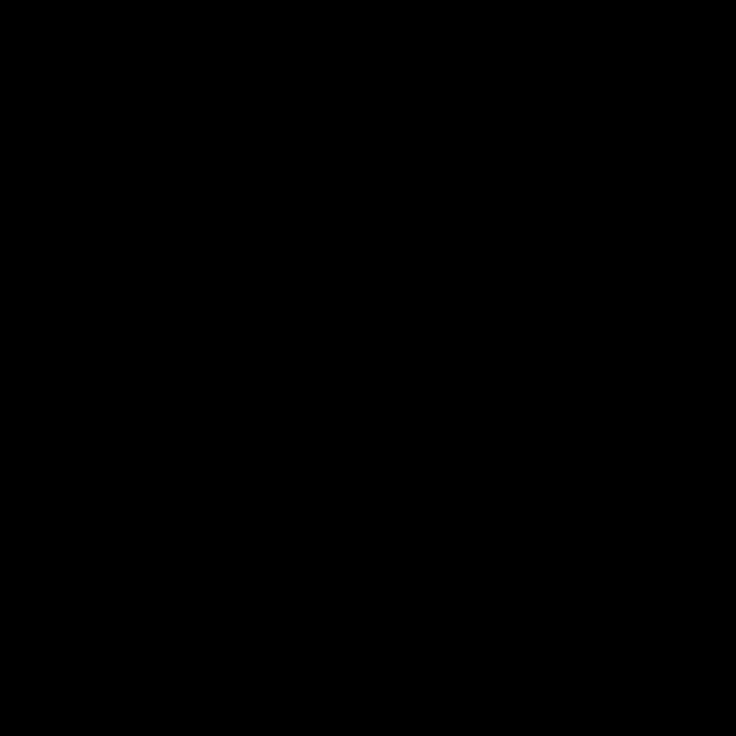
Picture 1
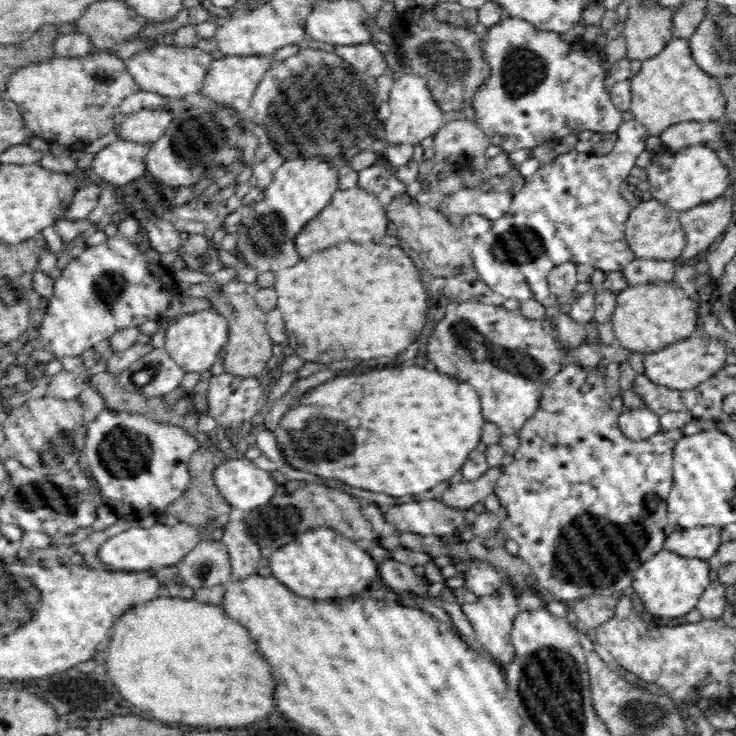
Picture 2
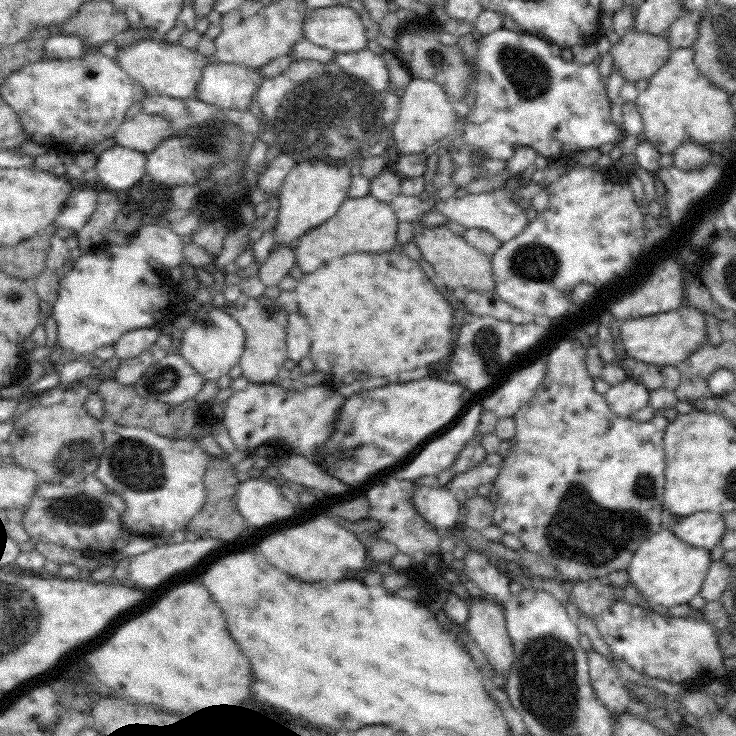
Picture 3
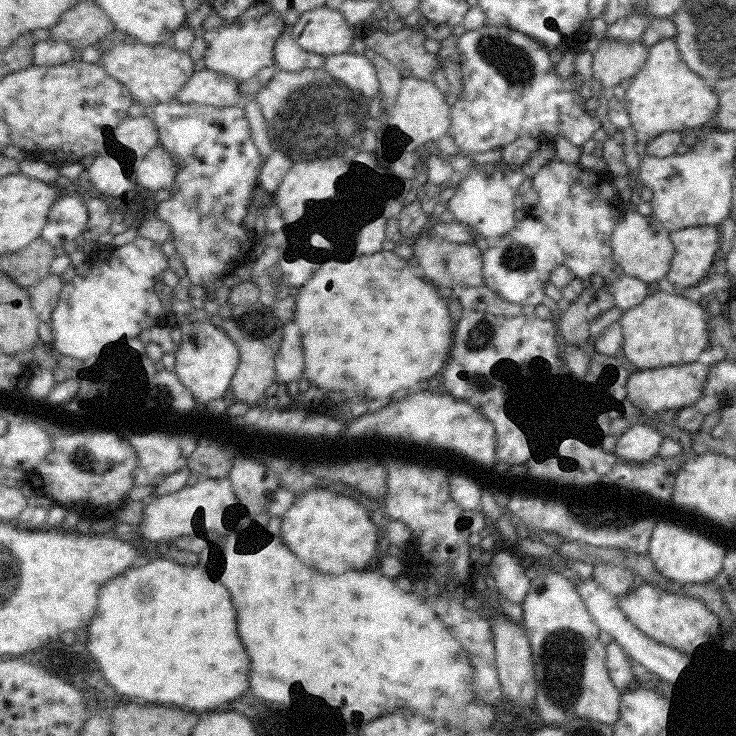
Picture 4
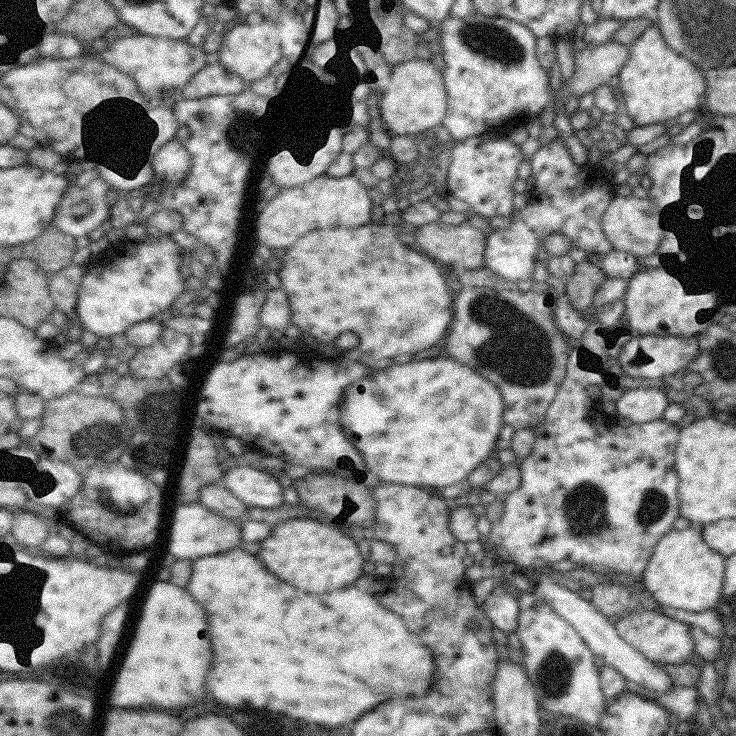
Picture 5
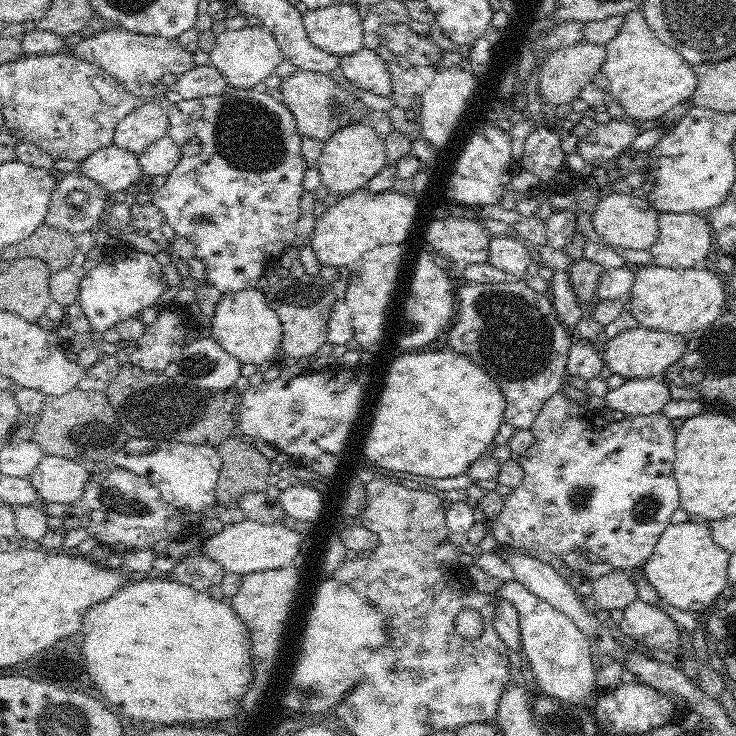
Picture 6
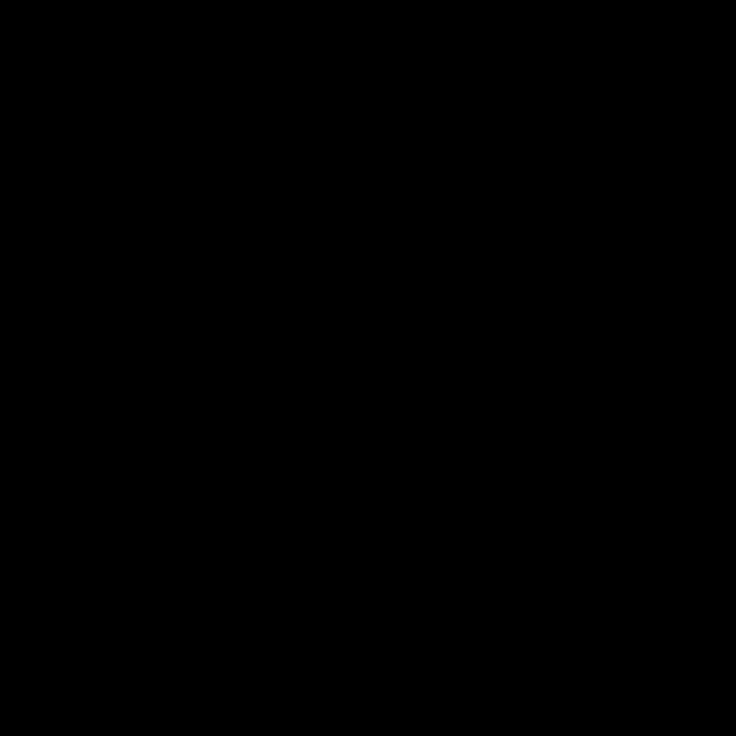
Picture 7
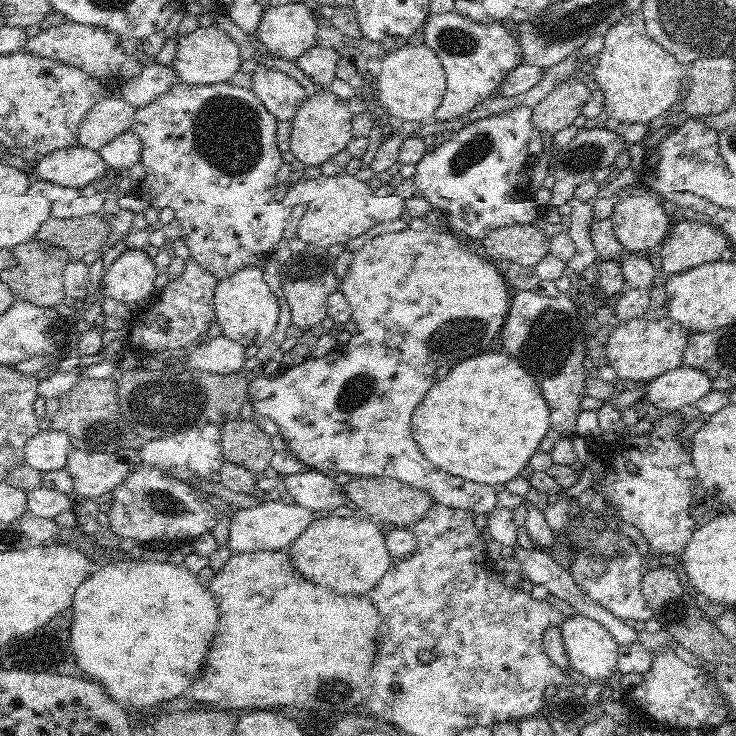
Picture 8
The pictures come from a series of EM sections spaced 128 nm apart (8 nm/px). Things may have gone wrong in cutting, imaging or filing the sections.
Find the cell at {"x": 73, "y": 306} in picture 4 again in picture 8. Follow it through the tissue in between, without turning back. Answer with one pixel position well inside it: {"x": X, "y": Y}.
{"x": 133, "y": 278}

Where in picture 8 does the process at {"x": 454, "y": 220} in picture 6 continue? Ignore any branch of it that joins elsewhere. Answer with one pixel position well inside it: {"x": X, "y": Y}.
{"x": 527, "y": 245}

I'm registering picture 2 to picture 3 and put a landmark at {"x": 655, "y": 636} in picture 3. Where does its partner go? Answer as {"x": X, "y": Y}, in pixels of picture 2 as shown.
{"x": 662, "y": 645}

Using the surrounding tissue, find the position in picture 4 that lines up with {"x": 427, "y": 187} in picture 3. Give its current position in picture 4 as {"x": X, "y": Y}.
{"x": 415, "y": 188}

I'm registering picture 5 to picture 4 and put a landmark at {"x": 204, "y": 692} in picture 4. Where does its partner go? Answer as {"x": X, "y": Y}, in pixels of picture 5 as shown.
{"x": 181, "y": 700}

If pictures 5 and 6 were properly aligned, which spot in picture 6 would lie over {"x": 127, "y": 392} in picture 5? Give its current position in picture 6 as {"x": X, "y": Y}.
{"x": 118, "y": 390}

